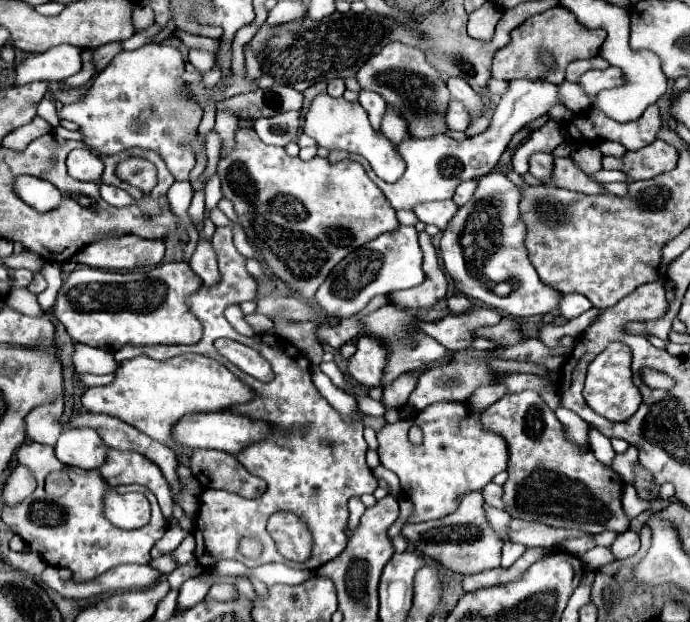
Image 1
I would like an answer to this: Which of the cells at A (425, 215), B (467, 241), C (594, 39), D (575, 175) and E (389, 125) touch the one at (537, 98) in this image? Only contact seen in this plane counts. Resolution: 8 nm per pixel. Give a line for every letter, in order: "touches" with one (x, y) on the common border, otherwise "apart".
A: touches (431, 200)
B: touches (486, 174)
C: touches (534, 80)
D: apart
E: touches (400, 142)

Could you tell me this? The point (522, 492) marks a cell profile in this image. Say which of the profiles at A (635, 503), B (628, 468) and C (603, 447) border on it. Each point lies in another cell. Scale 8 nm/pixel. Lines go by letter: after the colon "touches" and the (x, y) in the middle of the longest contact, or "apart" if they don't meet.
A: touches (622, 506)
B: touches (617, 474)
C: touches (597, 459)

